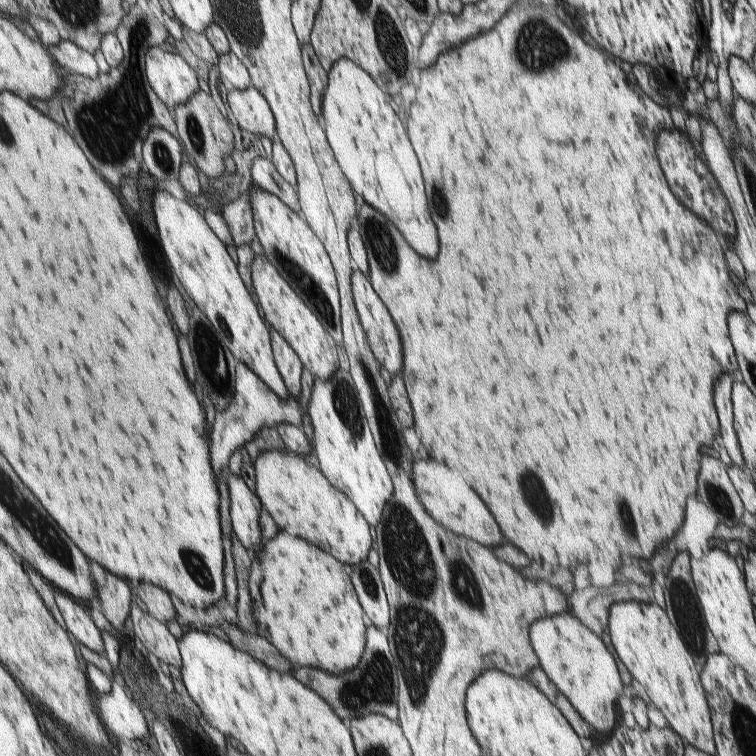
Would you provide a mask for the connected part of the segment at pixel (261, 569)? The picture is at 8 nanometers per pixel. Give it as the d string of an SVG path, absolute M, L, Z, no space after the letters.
M286 530L278 531L274 540L263 542L264 548L252 557L249 576L249 591L252 597L254 622L259 632L268 632L268 639L276 650L292 660L294 666L316 666L330 674L344 674L356 668L366 646L364 609L343 562L322 552L320 547L292 536Z

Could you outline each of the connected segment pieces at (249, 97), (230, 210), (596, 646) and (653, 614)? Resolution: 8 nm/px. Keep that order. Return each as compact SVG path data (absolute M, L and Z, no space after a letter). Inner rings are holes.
M254 86L228 93L228 106L242 130L256 136L272 138L276 134L275 118L268 101Z
M244 192L234 202L225 204L222 214L236 248L250 247L254 236L257 235L250 206L250 193Z
M570 612L536 621L530 633L539 666L546 672L546 676L568 698L568 702L588 722L588 726L600 733L610 734L616 728L614 706L624 684L618 674L616 658L606 648L601 636L594 634Z
M616 602L610 605L607 633L610 635L613 650L637 680L648 698L664 714L668 724L685 743L716 755L717 750L712 738L710 708L700 684L700 674L696 664L686 650L680 634L663 607L652 602Z

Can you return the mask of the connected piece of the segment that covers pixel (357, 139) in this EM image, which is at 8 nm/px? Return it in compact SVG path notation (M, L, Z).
M340 58L327 76L324 128L344 176L362 200L395 223L410 246L416 246L424 258L436 258L438 234L428 212L418 158L408 138L410 106L398 107L398 97L380 90L363 68L347 58Z

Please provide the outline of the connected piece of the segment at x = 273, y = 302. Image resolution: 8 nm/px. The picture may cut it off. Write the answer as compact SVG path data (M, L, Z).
M255 256L251 266L251 278L253 289L256 291L258 302L264 311L267 324L276 332L287 339L295 349L296 354L303 359L305 368L316 379L330 380L332 374L340 369L338 352L336 352L335 340L324 330L322 323L310 312L303 300L300 300L296 291L288 284L285 278L272 266L266 256Z

